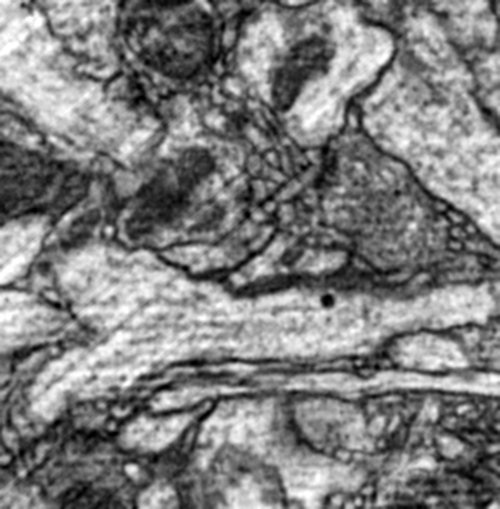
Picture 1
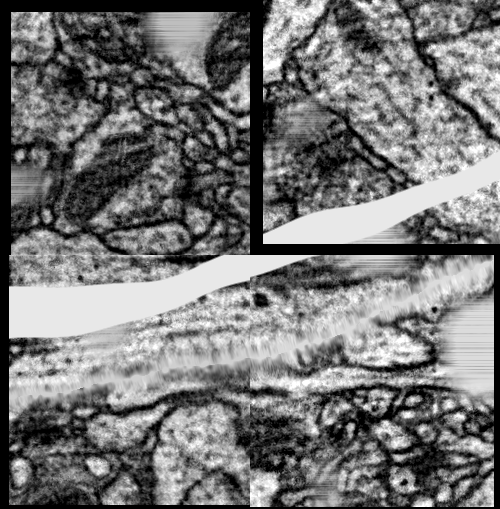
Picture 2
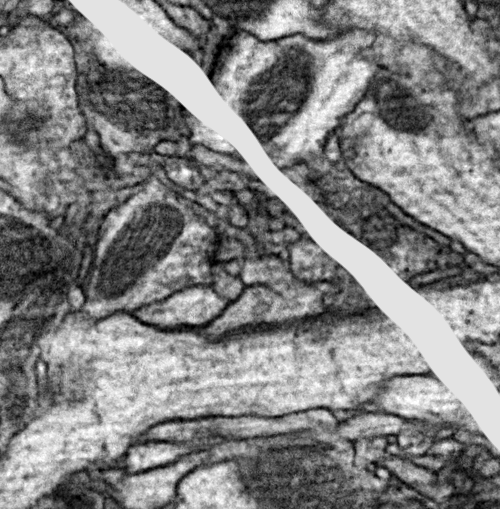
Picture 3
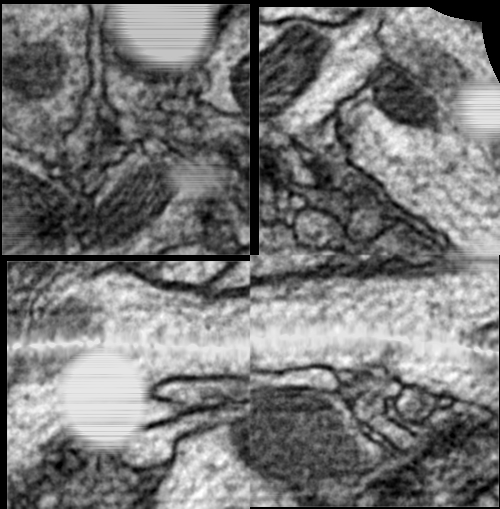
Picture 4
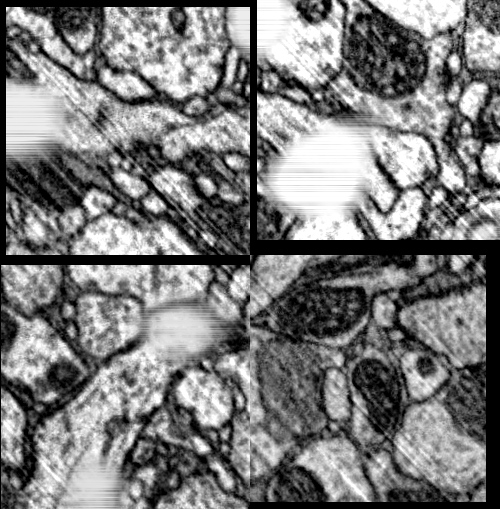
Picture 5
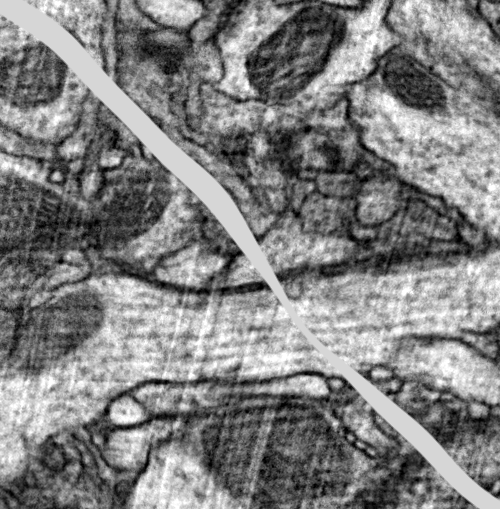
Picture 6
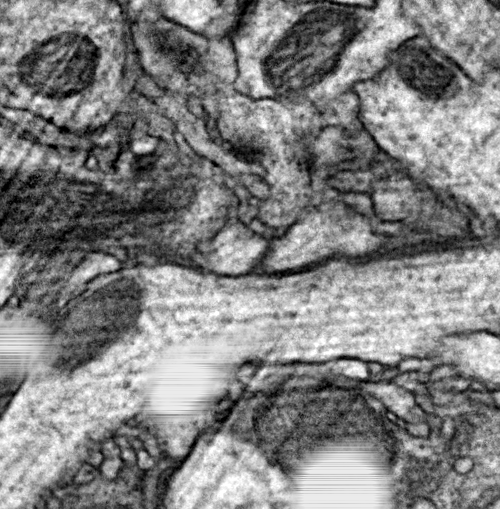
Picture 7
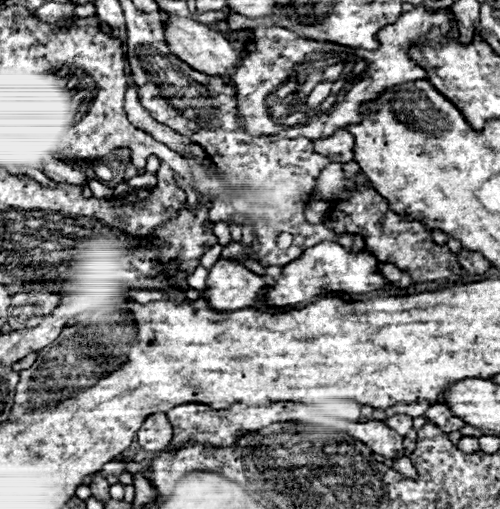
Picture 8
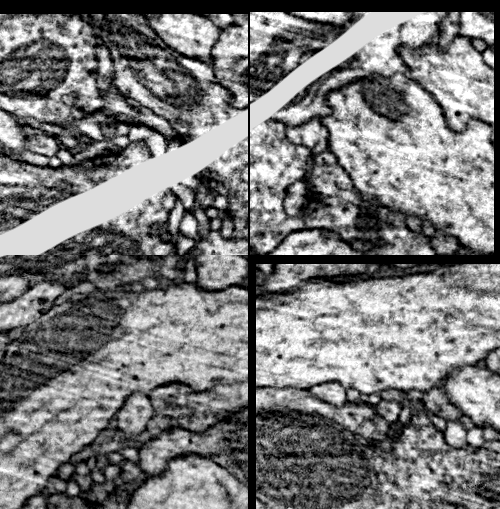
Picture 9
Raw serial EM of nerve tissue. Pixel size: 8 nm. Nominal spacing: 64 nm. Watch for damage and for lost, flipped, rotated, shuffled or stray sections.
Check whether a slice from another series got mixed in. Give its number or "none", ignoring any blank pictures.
5

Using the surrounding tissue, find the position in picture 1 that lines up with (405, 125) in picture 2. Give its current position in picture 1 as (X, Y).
(465, 171)

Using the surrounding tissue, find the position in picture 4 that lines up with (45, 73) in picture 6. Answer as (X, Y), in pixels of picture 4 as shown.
(46, 69)

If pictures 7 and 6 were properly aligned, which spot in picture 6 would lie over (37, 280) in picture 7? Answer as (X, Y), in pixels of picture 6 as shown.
(1, 287)

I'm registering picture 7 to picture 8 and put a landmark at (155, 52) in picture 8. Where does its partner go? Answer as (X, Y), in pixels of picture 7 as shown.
(154, 17)

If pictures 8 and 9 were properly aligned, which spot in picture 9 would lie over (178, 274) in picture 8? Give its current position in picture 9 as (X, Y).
(161, 258)

